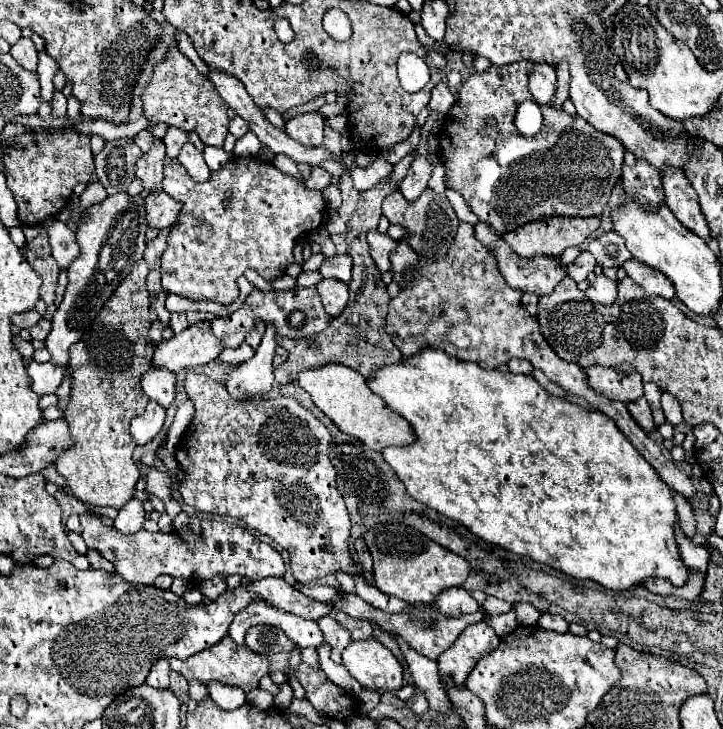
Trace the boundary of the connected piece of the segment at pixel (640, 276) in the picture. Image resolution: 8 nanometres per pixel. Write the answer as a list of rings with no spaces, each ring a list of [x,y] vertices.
[[[636,259],[626,261],[624,271],[628,273],[628,277],[632,281],[636,281],[640,287],[644,287],[644,291],[648,291],[650,295],[660,295],[666,299],[674,297],[674,287],[670,283],[670,279],[666,279],[666,275],[662,275],[660,271],[654,271],[642,263],[638,263]]]

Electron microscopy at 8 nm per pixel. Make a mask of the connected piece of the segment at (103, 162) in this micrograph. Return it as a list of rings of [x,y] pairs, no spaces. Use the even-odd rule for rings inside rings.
[[[134,139],[108,141],[96,157],[96,175],[108,195],[116,195],[128,189],[134,179],[134,165],[142,155]]]

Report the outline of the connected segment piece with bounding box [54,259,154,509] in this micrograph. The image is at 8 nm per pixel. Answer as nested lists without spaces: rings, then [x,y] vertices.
[[[138,261],[130,275],[106,301],[90,331],[70,347],[72,399],[64,411],[74,445],[54,463],[76,499],[92,507],[120,509],[134,497],[138,467],[132,461],[136,447],[130,435],[130,421],[142,415],[148,399],[140,387],[142,375],[152,365],[154,343],[150,343],[150,301],[146,291],[146,261]]]

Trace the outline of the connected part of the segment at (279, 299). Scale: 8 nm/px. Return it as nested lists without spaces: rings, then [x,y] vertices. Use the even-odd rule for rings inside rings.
[[[294,287],[290,291],[268,291],[268,293],[260,293],[260,291],[252,291],[246,299],[244,305],[230,315],[224,317],[216,317],[210,327],[214,331],[214,335],[218,335],[218,339],[224,341],[226,347],[238,347],[246,333],[254,327],[254,323],[272,323],[276,329],[276,335],[282,337],[290,337],[290,339],[298,339],[298,337],[310,337],[316,333],[322,333],[328,327],[328,315],[322,307],[320,295],[316,291],[316,287]]]

